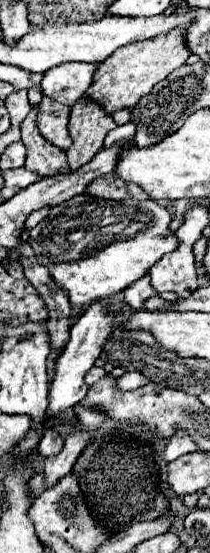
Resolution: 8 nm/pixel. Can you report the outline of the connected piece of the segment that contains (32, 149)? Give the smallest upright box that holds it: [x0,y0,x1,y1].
[22,108,70,178]

